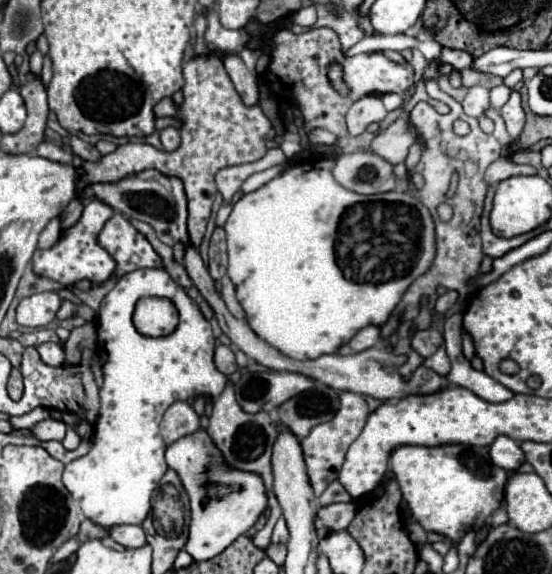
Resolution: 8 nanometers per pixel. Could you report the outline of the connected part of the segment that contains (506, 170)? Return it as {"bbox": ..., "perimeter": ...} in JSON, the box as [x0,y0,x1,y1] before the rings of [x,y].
{"bbox":[488,159,536,185],"perimeter":[[[498,159],[488,169],[488,183],[496,185],[496,183],[500,183],[500,181],[512,177],[512,175],[528,175],[528,173],[534,175],[536,169],[530,167],[530,165],[514,165],[514,163],[506,161],[506,159]]]}

